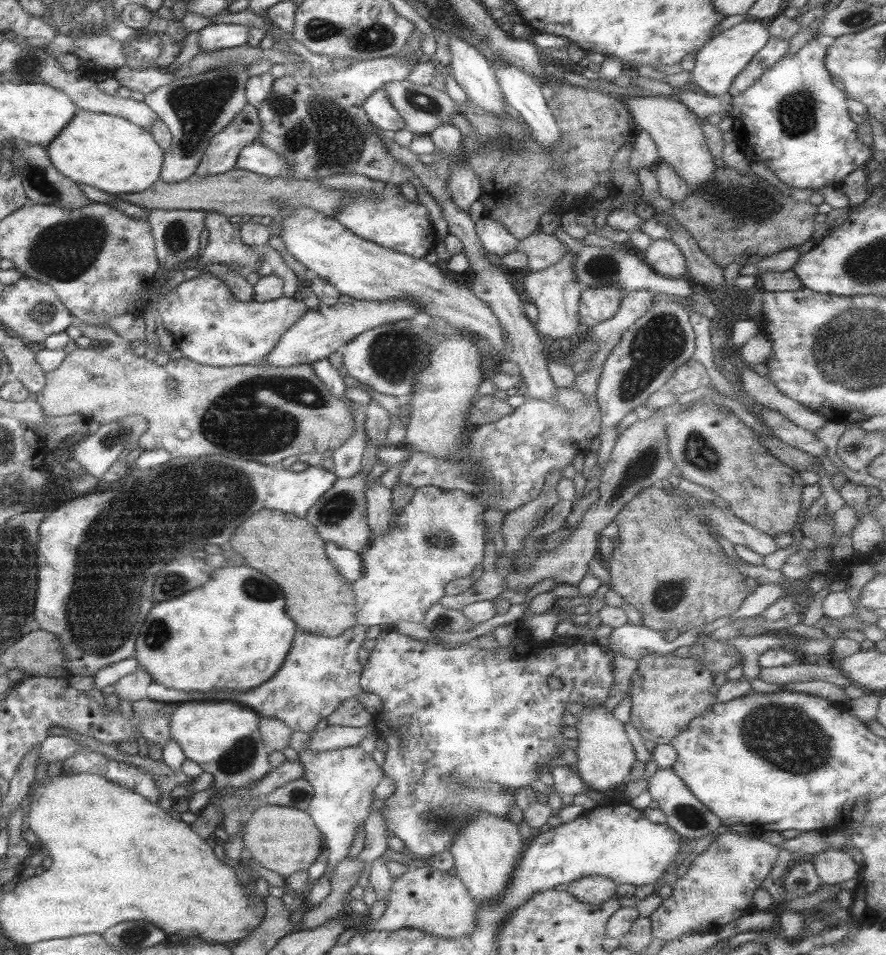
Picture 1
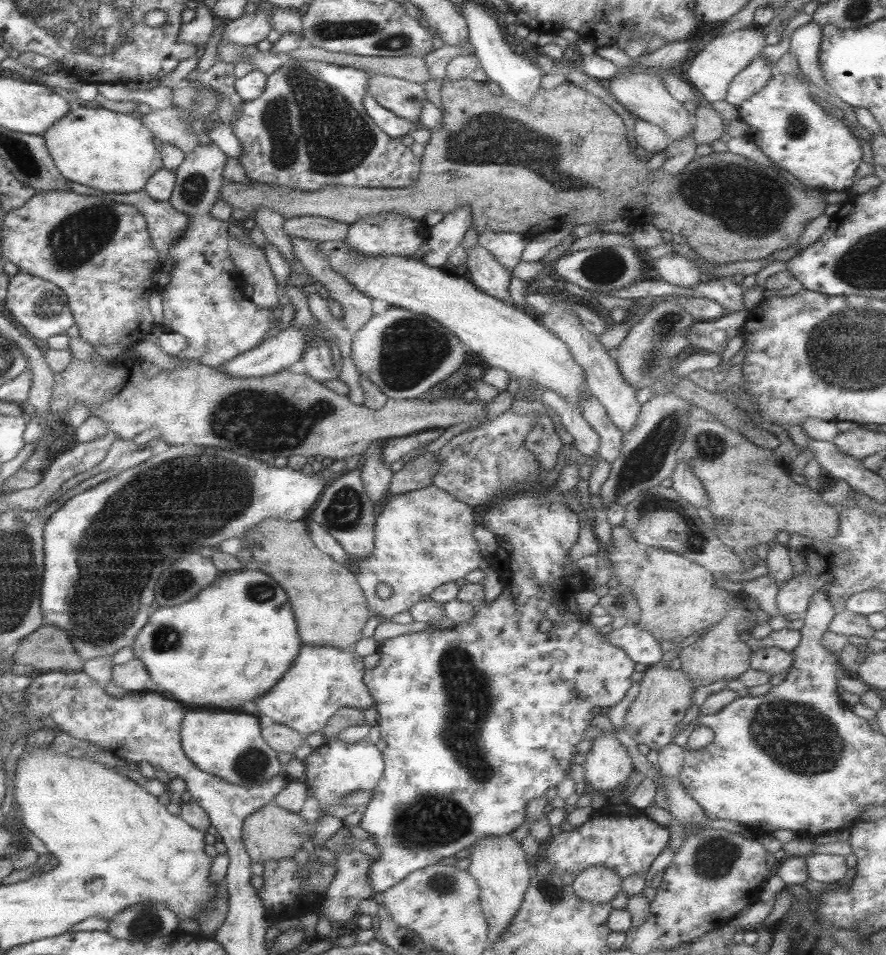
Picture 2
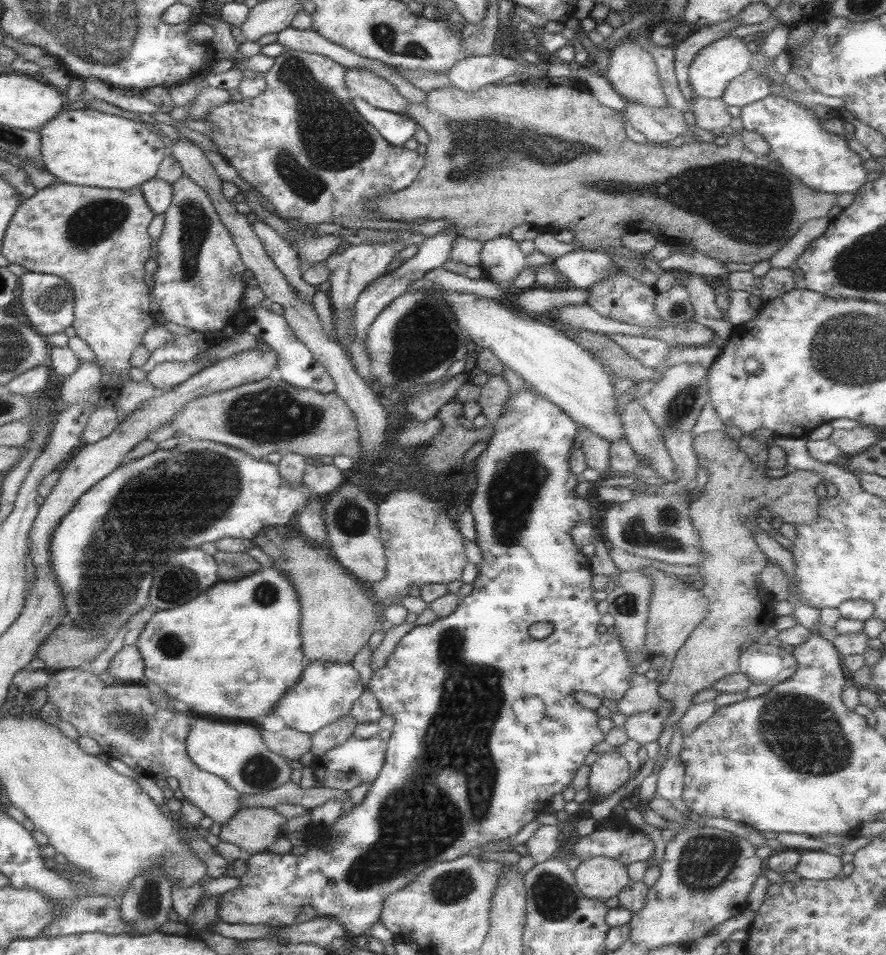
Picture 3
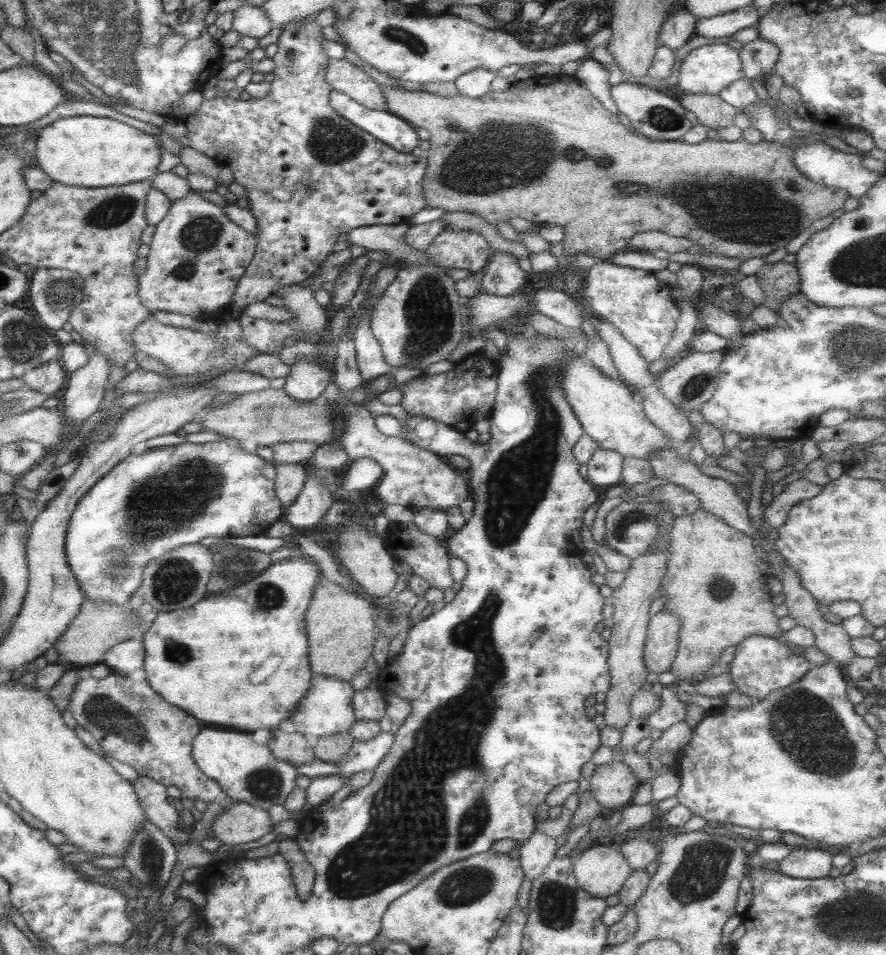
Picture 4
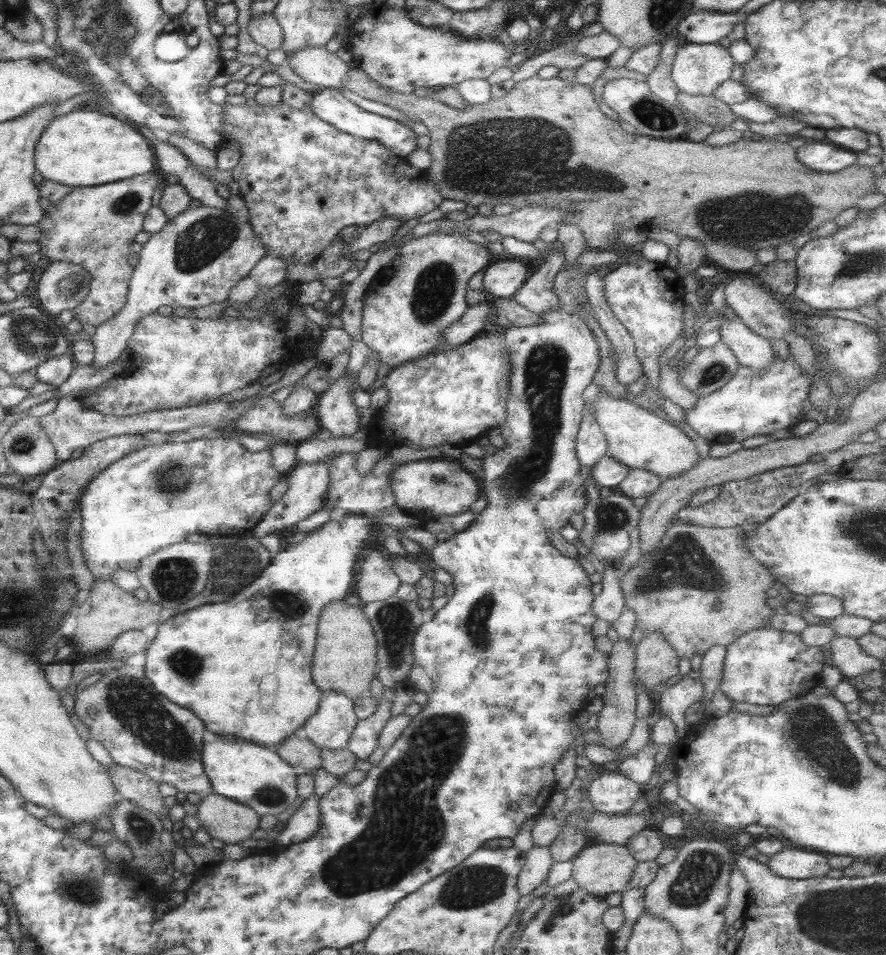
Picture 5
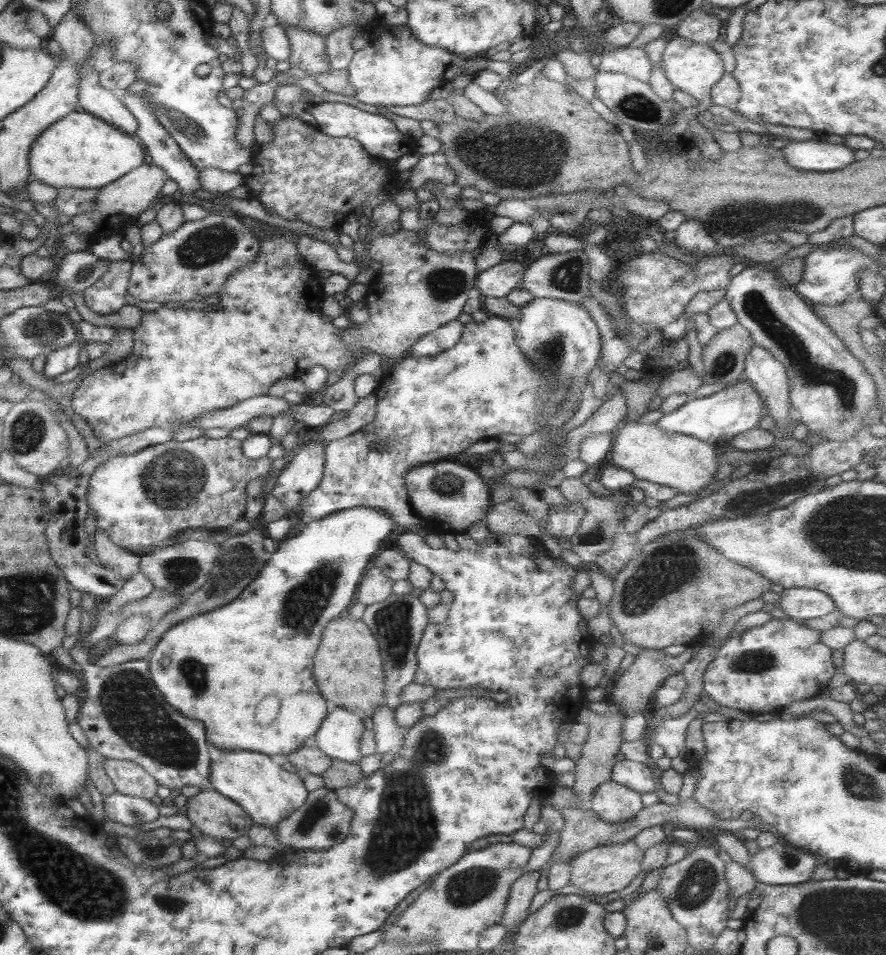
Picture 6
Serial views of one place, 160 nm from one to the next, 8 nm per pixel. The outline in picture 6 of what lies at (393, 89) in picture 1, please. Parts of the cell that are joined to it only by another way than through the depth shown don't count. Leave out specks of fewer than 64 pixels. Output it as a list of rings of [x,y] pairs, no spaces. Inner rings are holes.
[[[279,25],[286,30],[290,44],[289,68],[300,68],[310,78],[329,70],[323,37],[294,26]]]

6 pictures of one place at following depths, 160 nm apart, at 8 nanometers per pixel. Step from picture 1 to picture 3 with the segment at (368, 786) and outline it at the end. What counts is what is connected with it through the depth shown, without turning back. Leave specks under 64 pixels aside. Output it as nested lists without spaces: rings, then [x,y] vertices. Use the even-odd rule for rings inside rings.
[[[377,735],[365,739],[351,737],[321,756],[312,758],[310,768],[314,781],[325,788],[337,788],[347,792],[358,784],[369,784],[377,776],[383,764],[386,746],[387,742]]]

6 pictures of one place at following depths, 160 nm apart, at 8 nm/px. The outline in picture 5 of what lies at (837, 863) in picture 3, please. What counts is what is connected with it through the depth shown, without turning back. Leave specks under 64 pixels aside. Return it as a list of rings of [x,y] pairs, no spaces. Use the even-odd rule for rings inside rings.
[[[786,845],[777,854],[769,856],[768,869],[780,877],[792,879],[806,879],[824,876],[830,869],[827,855],[815,854],[802,848]]]

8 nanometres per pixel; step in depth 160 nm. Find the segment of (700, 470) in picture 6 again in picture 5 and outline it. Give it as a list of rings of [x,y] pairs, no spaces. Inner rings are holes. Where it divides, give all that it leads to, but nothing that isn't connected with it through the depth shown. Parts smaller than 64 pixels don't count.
[[[592,384],[585,388],[582,397],[584,405],[592,408],[593,420],[603,433],[605,455],[627,465],[629,469],[647,470],[661,480],[669,480],[681,472],[687,472],[699,460],[696,448],[681,427],[675,427],[650,410],[633,404],[627,397],[620,399],[609,396],[609,393],[598,390]]]

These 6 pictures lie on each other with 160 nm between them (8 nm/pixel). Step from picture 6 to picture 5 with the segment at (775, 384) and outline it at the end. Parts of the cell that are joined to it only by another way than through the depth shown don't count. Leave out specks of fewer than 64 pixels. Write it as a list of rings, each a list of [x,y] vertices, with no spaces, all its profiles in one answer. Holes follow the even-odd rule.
[[[733,320],[721,324],[720,342],[730,348],[731,354],[741,366],[762,371],[774,355],[767,339],[753,334],[749,328]]]

